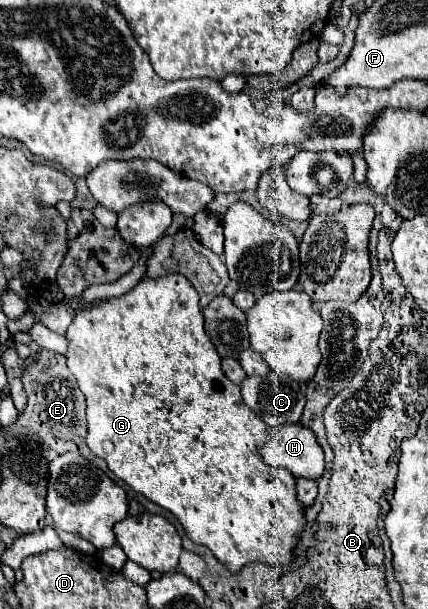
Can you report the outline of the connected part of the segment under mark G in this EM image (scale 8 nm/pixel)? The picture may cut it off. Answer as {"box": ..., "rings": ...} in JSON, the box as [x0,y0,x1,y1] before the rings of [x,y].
{"box":[66,273,306,571],"rings":[[[168,273],[168,275],[158,277],[158,279],[144,277],[136,283],[134,289],[130,289],[122,297],[108,297],[108,299],[102,299],[88,309],[78,309],[74,319],[72,319],[72,325],[66,331],[66,339],[68,339],[66,363],[68,363],[68,369],[72,371],[72,375],[76,377],[80,391],[86,395],[86,405],[88,405],[86,407],[86,421],[88,421],[86,443],[96,457],[100,457],[108,463],[110,471],[116,477],[126,481],[134,491],[142,493],[152,503],[170,511],[182,523],[182,527],[186,529],[186,535],[194,543],[202,543],[202,545],[210,547],[212,553],[230,571],[238,571],[242,565],[246,565],[250,561],[262,561],[262,563],[268,563],[268,565],[286,565],[286,563],[292,561],[292,549],[296,545],[296,535],[306,525],[302,509],[300,509],[298,499],[296,499],[296,489],[294,489],[296,479],[286,469],[266,465],[266,461],[262,461],[262,457],[258,453],[258,447],[266,443],[266,437],[274,429],[268,429],[252,413],[252,409],[242,399],[240,387],[224,377],[222,367],[220,367],[220,355],[216,353],[212,341],[208,339],[208,335],[204,331],[204,317],[202,317],[202,309],[198,305],[198,293],[184,275]]]}

